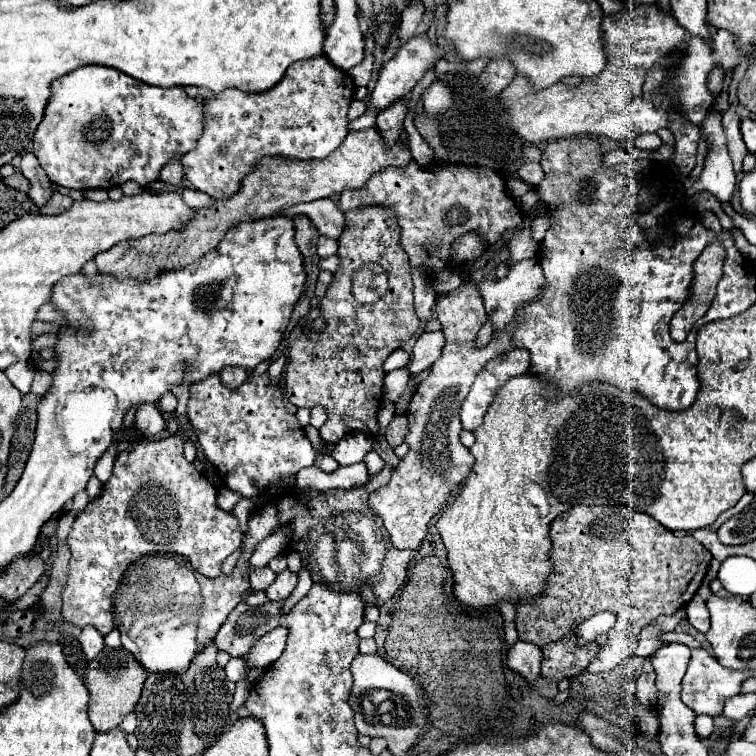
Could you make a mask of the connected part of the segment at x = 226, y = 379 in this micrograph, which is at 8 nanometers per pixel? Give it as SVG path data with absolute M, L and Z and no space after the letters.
M227 366L228 368L223 368L220 372L220 377L222 383L232 389L238 388L243 382L245 382L253 372L253 370L245 370L244 368L230 368L232 366Z

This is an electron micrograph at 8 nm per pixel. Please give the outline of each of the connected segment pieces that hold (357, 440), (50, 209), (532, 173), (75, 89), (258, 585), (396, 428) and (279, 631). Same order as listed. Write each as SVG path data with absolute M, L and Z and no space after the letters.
M349 434L343 440L339 440L331 452L331 456L341 464L341 466L351 466L361 462L367 452L371 450L371 438L365 434Z
M55 192L55 194L49 198L49 202L47 202L45 206L41 206L39 210L41 210L41 214L61 214L61 212L65 212L71 204L73 204L73 198Z
M525 162L525 164L517 170L517 176L519 176L523 182L527 182L527 184L537 186L537 184L543 180L545 172L543 172L543 168L541 168L539 162Z
M87 64L57 78L51 84L51 96L45 106L43 120L33 136L33 154L37 156L47 178L65 188L115 188L127 180L147 188L159 178L161 168L173 160L183 158L201 136L203 104L189 98L183 88L157 88L135 80L115 68Z
M261 566L255 568L251 572L251 590L265 590L273 580L275 580L275 572L269 566Z
M393 416L391 424L385 430L385 440L391 448L397 448L407 436L407 418L405 416Z
M275 628L269 634L261 636L245 656L247 664L251 668L269 668L283 654L285 640L287 640L287 628Z

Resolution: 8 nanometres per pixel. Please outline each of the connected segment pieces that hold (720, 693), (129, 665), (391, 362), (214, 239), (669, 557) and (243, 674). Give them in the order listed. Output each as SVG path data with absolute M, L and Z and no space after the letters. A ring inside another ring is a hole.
M695 648L693 650L693 656L689 660L689 666L687 666L687 672L683 676L683 682L681 682L681 700L693 708L695 714L707 714L707 716L719 716L721 710L723 710L723 704L739 694L739 688L741 688L741 682L745 678L753 676L753 672L731 672L727 668L723 668L715 656L711 656L709 650L705 648Z
M105 646L95 660L89 662L85 670L85 686L89 690L89 720L97 732L109 732L121 724L121 720L133 712L143 682L147 678L147 670L135 660L131 652L125 648L109 648Z
M399 348L399 350L395 350L395 352L385 360L383 370L385 370L385 372L391 372L391 370L397 370L397 368L403 368L407 362L409 362L409 354Z
M377 126L349 132L343 144L323 160L303 162L283 156L265 156L255 166L255 170L243 176L239 192L235 192L229 198L215 200L211 208L197 208L195 216L181 230L171 230L167 234L149 234L141 240L129 240L123 244L119 242L115 248L101 252L95 258L97 270L113 274L119 280L123 280L127 276L133 278L155 276L159 270L165 268L183 268L191 264L191 260L197 260L199 256L211 252L219 244L221 236L225 236L225 230L239 222L271 218L277 216L279 210L285 210L289 206L329 198L333 194L341 194L345 188L361 188L367 182L367 178L371 178L371 174L387 166L405 166L411 160L413 156L409 152L409 146L403 142L387 146L383 136L379 136Z
M573 506L569 514L563 514L551 522L549 536L553 544L549 552L553 570L549 574L545 590L541 592L541 596L537 594L529 602L515 604L515 624L519 640L533 642L537 646L561 640L579 622L595 616L597 612L611 610L617 614L617 624L613 628L615 656L617 648L623 644L627 646L627 652L631 652L643 626L647 626L661 614L673 614L695 596L711 562L711 554L691 534L679 538L671 530L663 528L655 518L635 510L619 510L615 506ZM543 608L549 608L549 614L539 614Z
M231 658L225 666L225 672L227 672L227 678L231 682L239 682L239 680L245 680L249 676L249 670L247 670L243 658Z

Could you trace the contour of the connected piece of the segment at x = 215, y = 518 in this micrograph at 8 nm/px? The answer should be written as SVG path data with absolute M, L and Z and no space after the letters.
M179 436L141 440L133 450L121 452L115 460L111 478L103 484L99 498L87 504L81 516L75 518L67 544L71 548L69 578L63 592L63 616L71 624L95 626L103 636L109 634L113 624L113 594L119 588L123 572L139 556L145 554L179 554L191 562L203 576L221 576L221 564L241 546L241 528L233 514L225 512L217 504L217 490L207 478L203 478L193 464L183 458L183 440Z

